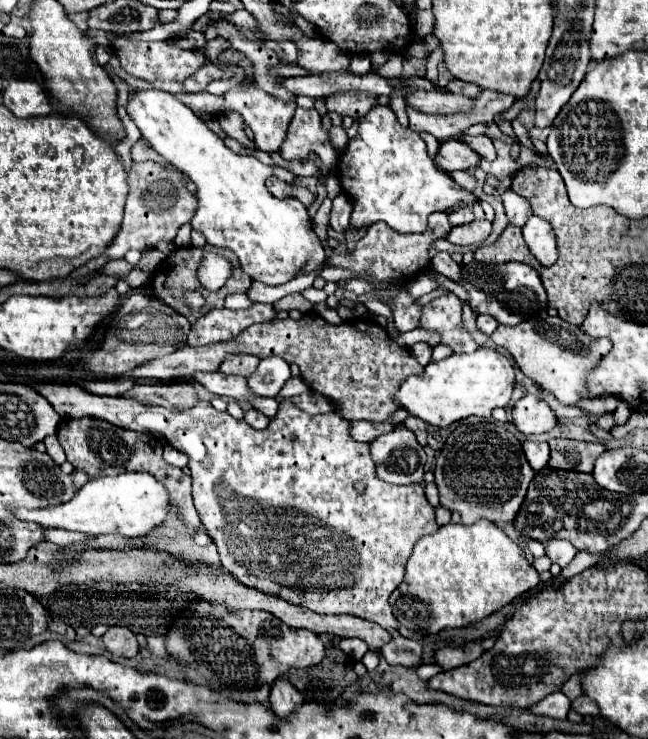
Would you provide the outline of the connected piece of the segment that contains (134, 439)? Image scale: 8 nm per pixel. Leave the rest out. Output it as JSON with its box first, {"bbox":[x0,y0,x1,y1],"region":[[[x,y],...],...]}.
{"bbox":[58,419,200,529],"region":[[[62,419],[58,425],[58,441],[62,445],[62,449],[66,451],[68,461],[80,471],[86,471],[90,477],[100,477],[100,475],[120,475],[124,471],[144,471],[150,473],[154,477],[158,477],[158,481],[162,481],[166,485],[166,489],[170,491],[170,499],[172,505],[178,509],[180,517],[186,521],[188,527],[198,529],[200,517],[192,505],[192,479],[188,475],[182,473],[182,469],[168,465],[162,459],[162,443],[158,439],[154,439],[152,435],[146,433],[134,433],[116,425],[110,425],[108,421],[100,421],[100,419]]]}

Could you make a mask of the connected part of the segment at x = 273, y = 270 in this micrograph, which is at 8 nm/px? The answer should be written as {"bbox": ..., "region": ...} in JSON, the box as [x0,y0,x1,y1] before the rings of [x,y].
{"bbox":[128,89,326,285],"region":[[[150,89],[136,91],[128,101],[128,113],[150,141],[152,149],[186,173],[196,185],[198,209],[192,227],[202,231],[206,241],[234,251],[242,269],[260,283],[282,285],[298,275],[312,273],[326,261],[324,247],[312,229],[306,207],[300,201],[278,201],[264,185],[264,179],[281,175],[281,180],[296,176],[285,168],[266,167],[252,155],[230,151],[224,141],[192,113],[190,107],[172,97],[172,93]]]}

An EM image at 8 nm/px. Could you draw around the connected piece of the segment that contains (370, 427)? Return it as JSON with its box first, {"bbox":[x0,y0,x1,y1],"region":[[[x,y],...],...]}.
{"bbox":[350,421,390,443],"region":[[[350,421],[350,437],[358,443],[370,443],[380,433],[390,431],[390,423],[372,423],[372,421]]]}

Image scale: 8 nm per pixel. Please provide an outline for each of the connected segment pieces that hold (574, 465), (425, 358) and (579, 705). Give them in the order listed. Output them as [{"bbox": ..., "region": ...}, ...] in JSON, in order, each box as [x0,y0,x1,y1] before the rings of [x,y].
[{"bbox":[548,439,606,473],"region":[[[548,439],[548,445],[550,445],[548,467],[582,473],[592,473],[594,461],[606,451],[602,443],[586,443],[570,439]]]},{"bbox":[412,343,432,367],"region":[[[416,343],[412,345],[412,355],[422,363],[422,367],[426,367],[432,361],[432,347],[428,343]]]},{"bbox":[572,697,600,715],"region":[[[582,697],[582,699],[574,701],[572,709],[576,709],[580,715],[600,715],[600,709],[598,709],[596,701],[592,701],[590,697]]]}]

